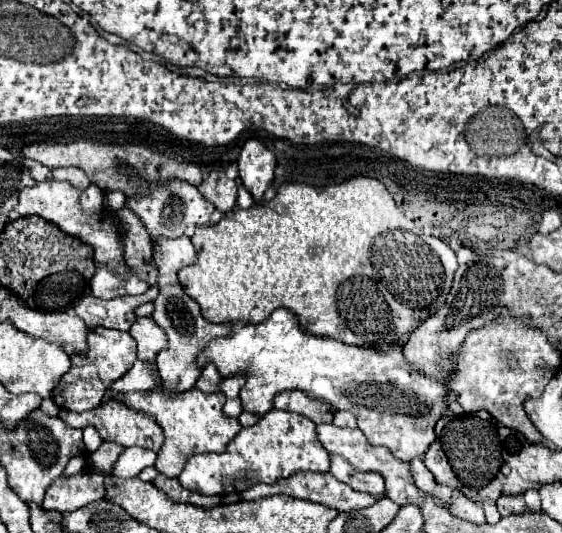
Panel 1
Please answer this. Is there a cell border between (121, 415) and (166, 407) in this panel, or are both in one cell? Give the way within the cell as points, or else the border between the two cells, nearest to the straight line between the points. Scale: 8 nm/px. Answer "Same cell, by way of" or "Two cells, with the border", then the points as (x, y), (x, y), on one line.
Two cells, with the border (113, 398), (124, 401), (128, 407), (135, 410), (142, 410), (147, 414), (151, 414), (157, 420), (164, 432), (163, 446), (161, 446), (157, 453)

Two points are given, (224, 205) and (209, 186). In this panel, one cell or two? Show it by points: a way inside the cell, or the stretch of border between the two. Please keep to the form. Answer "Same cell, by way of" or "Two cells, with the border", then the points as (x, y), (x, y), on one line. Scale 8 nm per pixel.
Same cell, by way of (218, 201)

